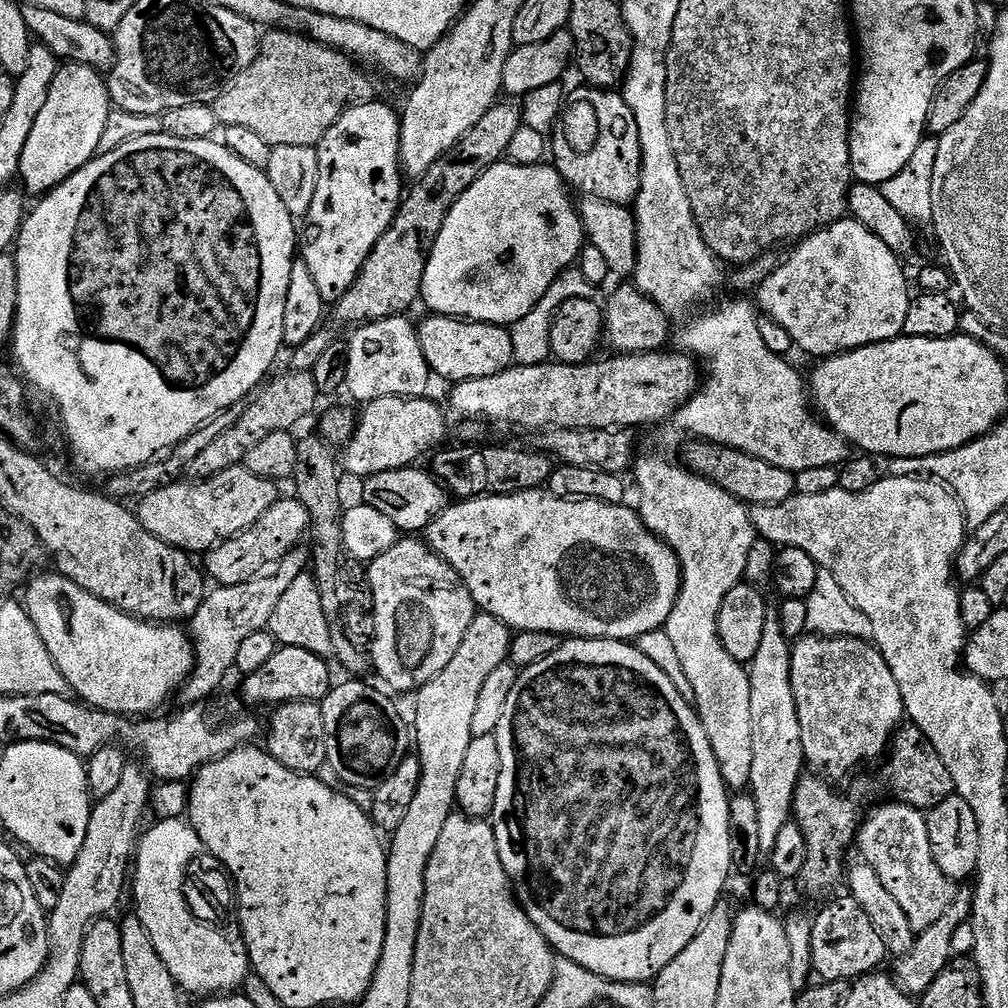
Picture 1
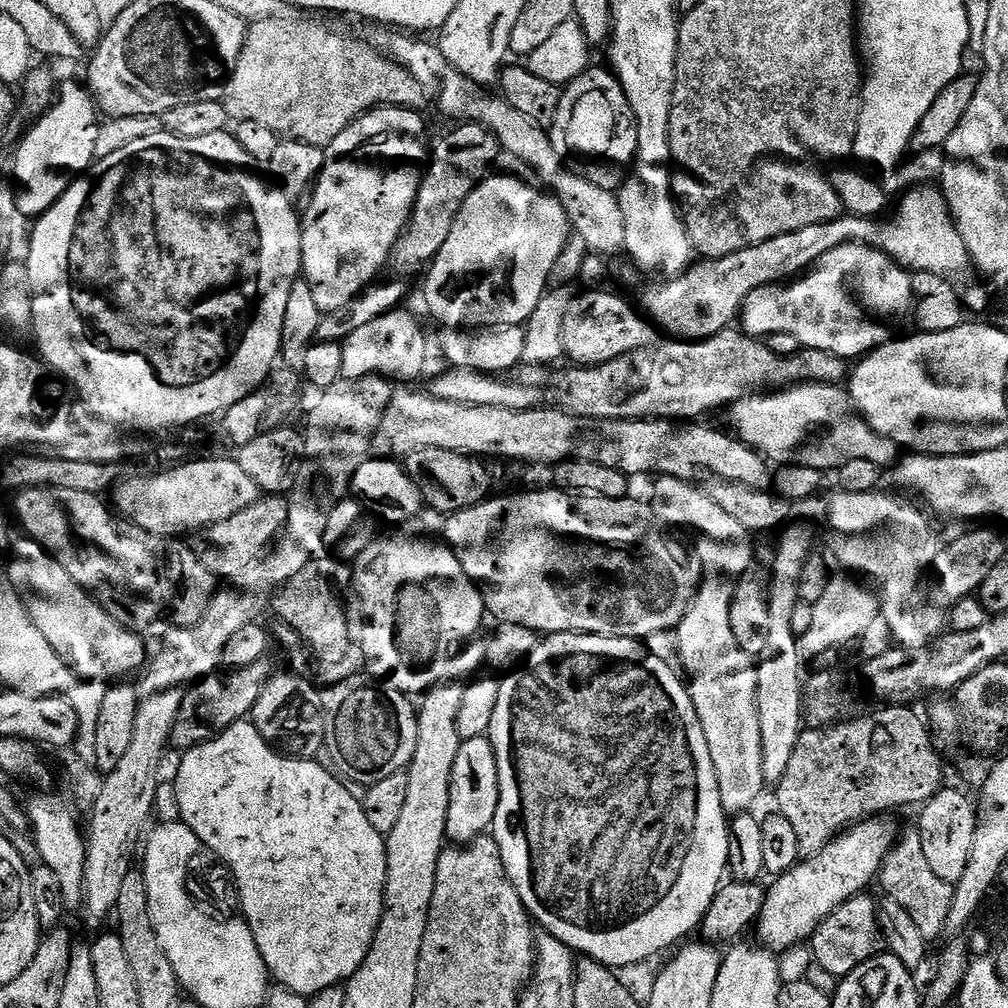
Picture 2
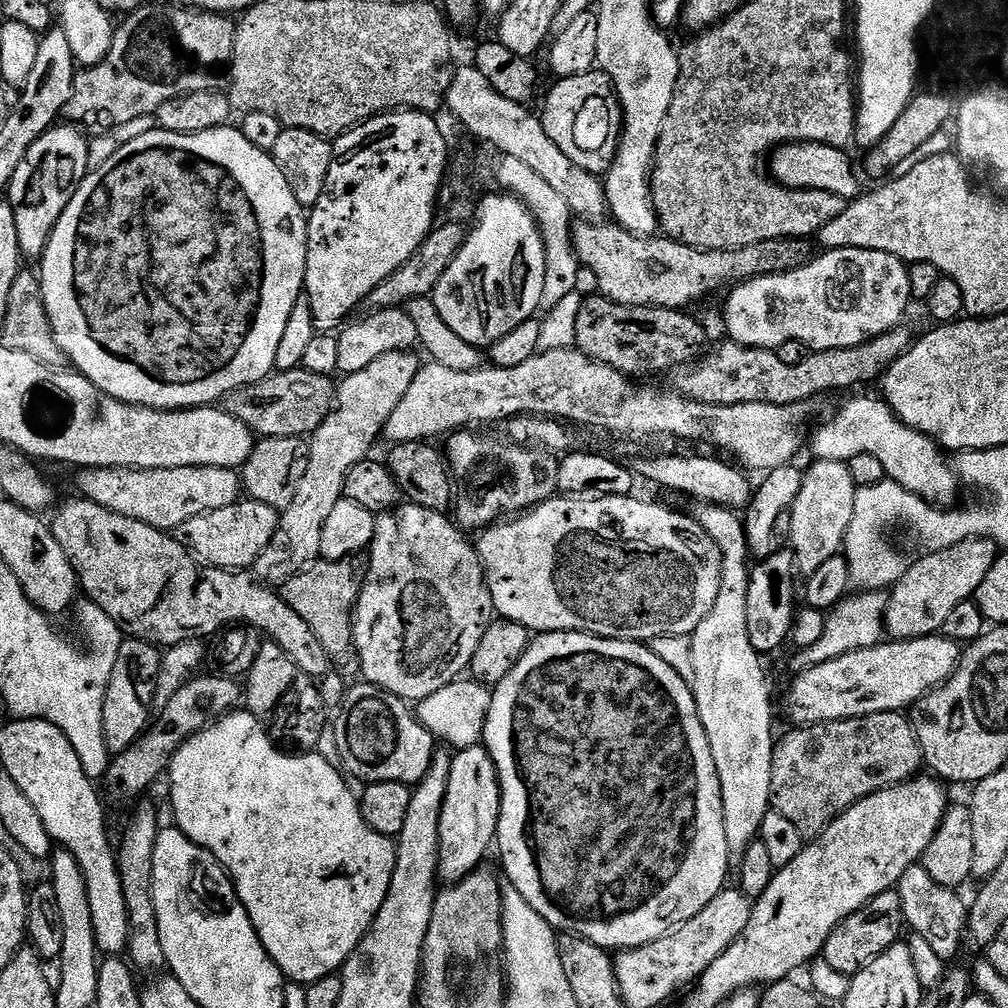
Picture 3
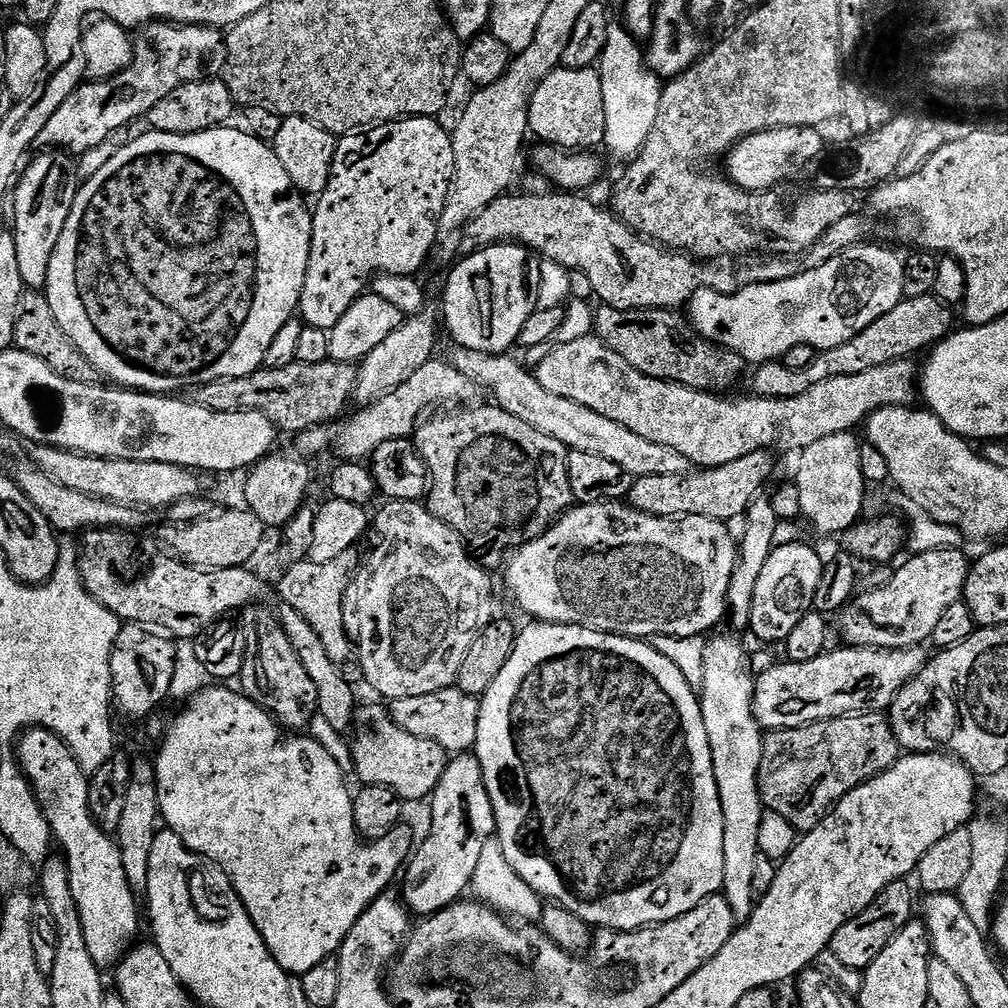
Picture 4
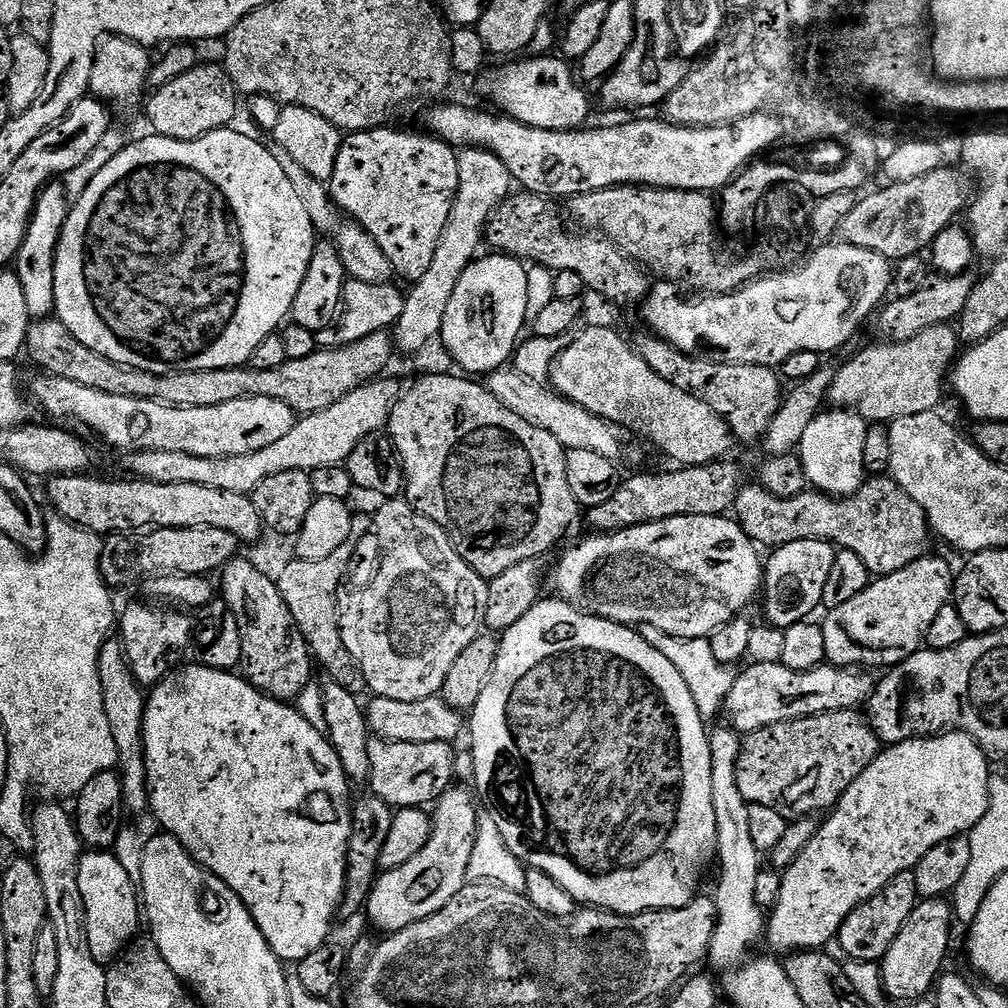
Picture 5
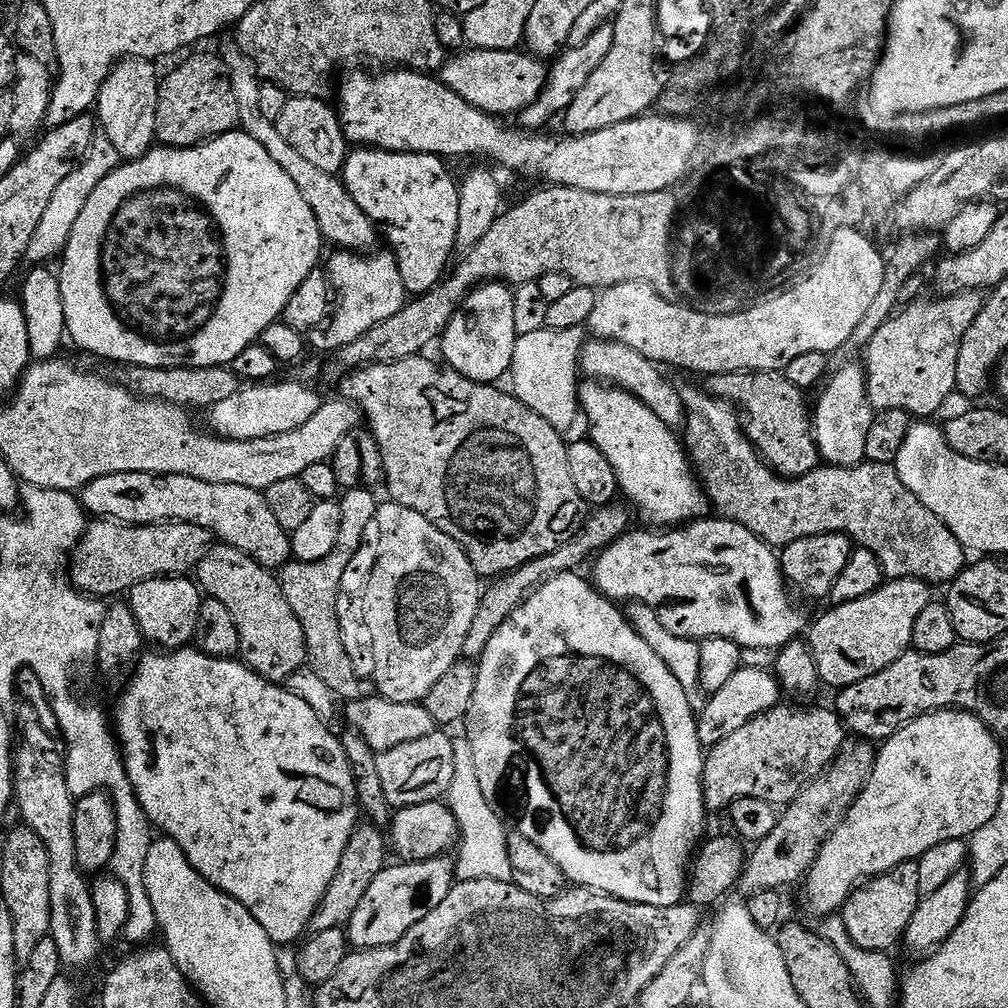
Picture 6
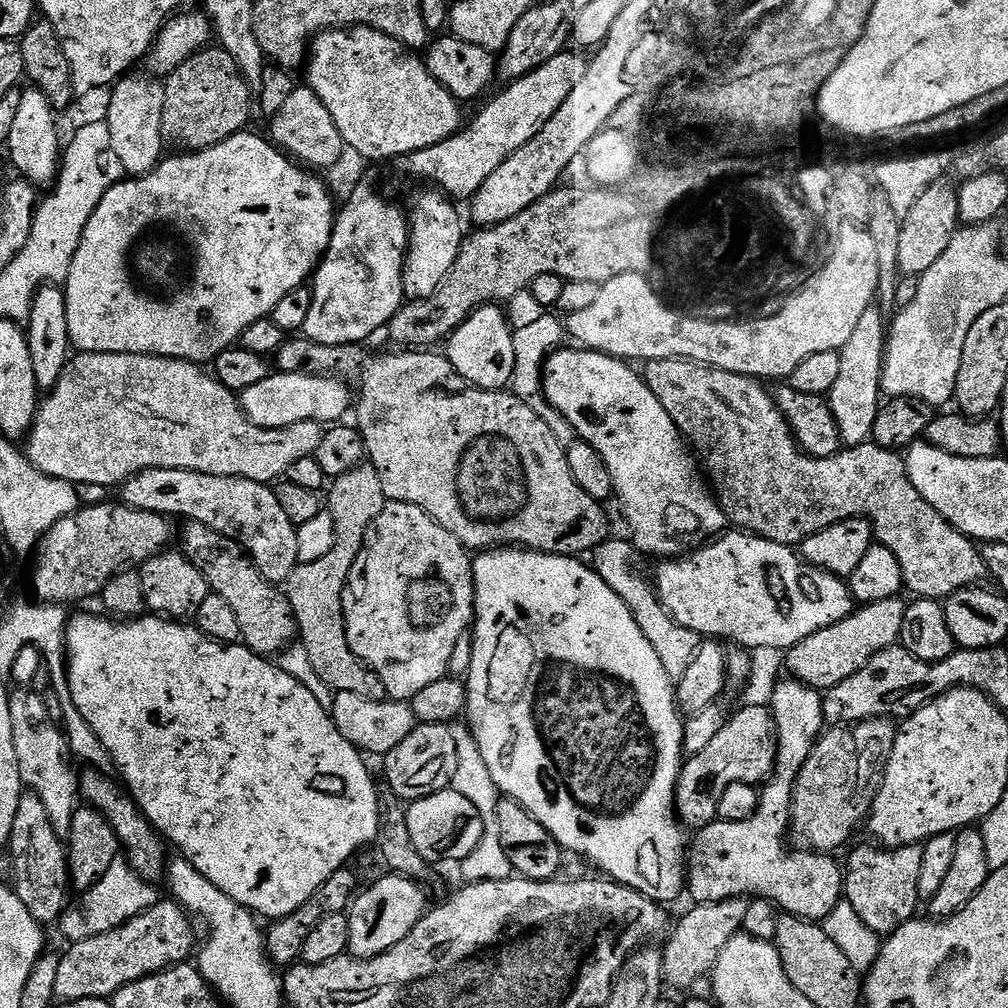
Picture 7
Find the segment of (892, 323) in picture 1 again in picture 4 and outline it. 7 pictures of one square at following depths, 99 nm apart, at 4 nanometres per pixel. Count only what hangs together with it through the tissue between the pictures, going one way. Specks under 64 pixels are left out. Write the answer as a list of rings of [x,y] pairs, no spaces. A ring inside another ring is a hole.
[[[873,242],[863,246],[854,246],[810,270],[806,274],[798,274],[798,278],[786,278],[782,282],[754,284],[738,290],[732,296],[718,294],[709,288],[703,288],[693,294],[686,305],[686,316],[696,333],[706,338],[711,344],[722,346],[740,356],[741,361],[759,366],[779,361],[794,346],[810,346],[817,350],[842,346],[842,342],[850,342],[870,322],[882,318],[882,314],[890,314],[894,306],[905,299],[903,294],[904,261],[896,257],[888,248],[879,248]]]

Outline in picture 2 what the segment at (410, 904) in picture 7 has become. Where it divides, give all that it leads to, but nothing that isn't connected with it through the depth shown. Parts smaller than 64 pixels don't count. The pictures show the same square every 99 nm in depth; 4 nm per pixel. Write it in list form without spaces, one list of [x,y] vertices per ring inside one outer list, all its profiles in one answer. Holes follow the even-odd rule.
[[[487,735],[470,738],[463,741],[458,750],[458,758],[454,758],[454,770],[450,782],[450,810],[446,814],[447,839],[453,845],[463,846],[479,836],[485,835],[491,829],[500,797],[500,783],[498,782],[498,766],[496,765],[496,751],[491,739]]]

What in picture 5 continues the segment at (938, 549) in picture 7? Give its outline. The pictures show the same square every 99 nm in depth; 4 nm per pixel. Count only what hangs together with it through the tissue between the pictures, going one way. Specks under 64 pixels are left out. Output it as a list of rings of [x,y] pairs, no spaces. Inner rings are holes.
[[[884,474],[865,479],[864,484],[856,493],[843,498],[833,498],[817,490],[805,490],[794,498],[778,498],[770,494],[770,490],[763,488],[759,482],[745,483],[736,495],[734,519],[737,524],[742,525],[744,533],[753,542],[760,546],[765,544],[768,550],[781,548],[783,544],[790,542],[826,540],[837,549],[858,554],[858,558],[866,562],[868,573],[876,578],[894,574],[894,570],[902,570],[902,566],[910,566],[910,562],[921,560],[930,552],[928,548],[930,529],[922,506],[918,506],[918,502],[914,502],[914,498],[906,494],[906,490],[899,488],[895,480]]]

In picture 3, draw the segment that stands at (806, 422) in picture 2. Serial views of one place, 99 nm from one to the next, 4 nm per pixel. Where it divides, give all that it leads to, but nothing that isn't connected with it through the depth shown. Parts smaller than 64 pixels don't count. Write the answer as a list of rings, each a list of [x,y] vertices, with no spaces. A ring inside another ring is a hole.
[[[856,396],[840,408],[837,416],[832,416],[812,436],[812,456],[817,460],[841,460],[847,462],[854,454],[870,454],[882,462],[882,470],[887,479],[898,482],[906,490],[918,494],[933,506],[952,506],[957,503],[956,484],[958,473],[951,463],[944,461],[945,453],[935,440],[924,436],[917,430],[906,426],[892,413],[883,399],[871,400],[868,396]]]

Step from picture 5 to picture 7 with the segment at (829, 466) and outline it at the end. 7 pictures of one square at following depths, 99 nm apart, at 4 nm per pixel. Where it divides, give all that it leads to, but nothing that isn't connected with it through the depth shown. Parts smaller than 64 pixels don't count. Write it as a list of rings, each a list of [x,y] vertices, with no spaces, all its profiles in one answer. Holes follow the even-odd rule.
[[[876,306],[868,308],[854,326],[853,334],[839,349],[841,371],[834,389],[828,395],[835,421],[838,422],[841,441],[847,447],[865,444],[873,432],[874,421],[880,409],[882,393],[880,391],[881,371],[884,369],[884,350],[887,344],[886,322]]]

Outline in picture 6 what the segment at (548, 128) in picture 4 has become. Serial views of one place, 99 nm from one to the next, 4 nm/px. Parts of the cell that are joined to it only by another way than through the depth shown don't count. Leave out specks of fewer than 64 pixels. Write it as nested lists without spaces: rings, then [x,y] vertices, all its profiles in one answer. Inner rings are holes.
[[[465,47],[445,59],[438,79],[478,111],[497,118],[508,118],[511,112],[523,112],[544,93],[549,71],[549,65],[543,59],[524,50],[507,52]]]

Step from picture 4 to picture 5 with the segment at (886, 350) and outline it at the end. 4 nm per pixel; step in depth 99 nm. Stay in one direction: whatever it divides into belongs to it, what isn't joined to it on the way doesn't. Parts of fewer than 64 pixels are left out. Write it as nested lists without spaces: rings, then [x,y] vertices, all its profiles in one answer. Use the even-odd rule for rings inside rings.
[[[930,274],[922,286],[910,297],[896,296],[889,299],[875,317],[875,320],[877,319],[876,328],[880,331],[879,339],[884,342],[891,341],[893,344],[901,344],[922,334],[922,330],[927,328],[933,328],[939,324],[951,325],[962,314],[976,285],[976,280],[970,277],[971,275],[968,274],[962,276]]]

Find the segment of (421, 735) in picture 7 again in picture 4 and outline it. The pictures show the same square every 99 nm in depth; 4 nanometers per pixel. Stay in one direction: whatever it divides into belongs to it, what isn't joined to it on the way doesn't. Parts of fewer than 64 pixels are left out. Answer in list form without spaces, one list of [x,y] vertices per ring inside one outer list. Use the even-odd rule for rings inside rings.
[[[383,703],[380,704],[357,707],[352,719],[350,745],[358,777],[364,784],[386,786],[394,790],[400,795],[401,801],[427,801],[446,770],[449,753],[438,746],[438,742],[406,734],[406,730],[394,722],[391,711]]]

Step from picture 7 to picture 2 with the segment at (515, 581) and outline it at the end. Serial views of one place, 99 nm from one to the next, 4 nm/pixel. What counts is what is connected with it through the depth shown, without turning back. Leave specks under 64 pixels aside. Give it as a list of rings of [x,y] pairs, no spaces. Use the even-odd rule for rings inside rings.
[[[558,632],[548,634],[537,643],[536,649],[523,661],[522,666],[499,681],[500,694],[496,708],[494,708],[493,720],[490,729],[490,739],[496,751],[496,765],[498,766],[498,782],[500,783],[500,797],[498,798],[498,810],[490,829],[491,835],[495,836],[502,862],[506,866],[506,874],[510,882],[518,890],[518,894],[524,903],[524,909],[532,917],[537,925],[540,924],[547,935],[558,938],[567,948],[571,948],[573,953],[581,957],[595,960],[597,964],[605,964],[613,970],[628,968],[631,964],[640,964],[643,960],[648,960],[651,956],[656,956],[659,952],[667,950],[671,944],[679,945],[692,931],[699,929],[704,923],[704,915],[710,910],[712,899],[716,897],[716,892],[726,880],[728,872],[728,825],[729,817],[722,806],[722,798],[718,794],[718,774],[714,774],[714,761],[710,758],[710,746],[706,746],[706,734],[702,734],[702,722],[698,722],[696,707],[692,701],[692,693],[679,679],[677,672],[670,670],[666,662],[658,662],[648,653],[647,647],[638,640],[623,640],[617,636],[582,636],[578,632]]]

